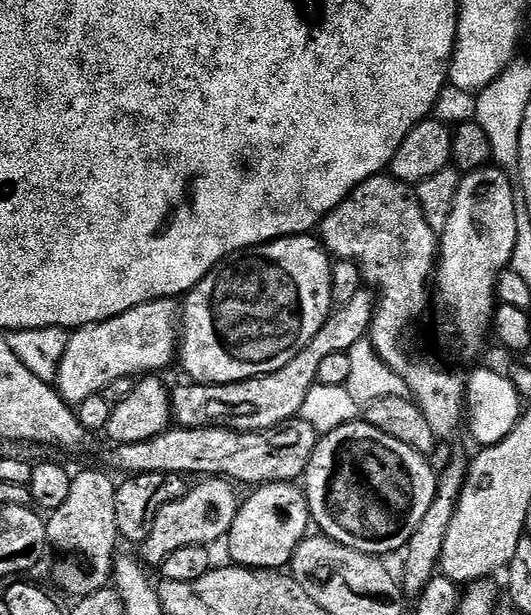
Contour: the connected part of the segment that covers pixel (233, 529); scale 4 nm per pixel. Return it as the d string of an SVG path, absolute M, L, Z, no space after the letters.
M269 479L253 488L256 489L245 500L243 497L239 501L236 515L231 518L227 525L226 546L234 546L234 550L226 550L227 555L240 566L269 570L283 569L285 567L283 564L287 560L291 561L295 555L296 548L290 542L290 536L284 544L280 544L276 548L272 544L266 544L266 548L258 548L260 546L260 542L258 542L260 530L270 534L272 532L272 516L288 516L288 496L301 496L304 489L299 483L293 482L291 479Z

